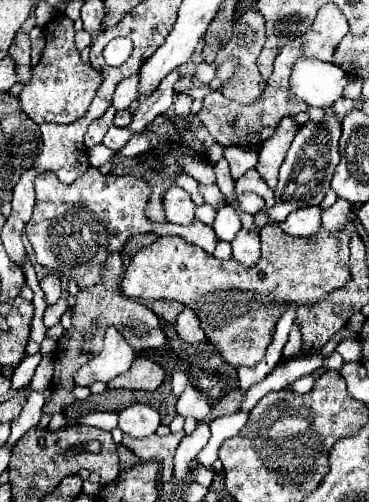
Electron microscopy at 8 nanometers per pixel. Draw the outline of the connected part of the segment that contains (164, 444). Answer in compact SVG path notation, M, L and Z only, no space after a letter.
M183 431L169 433L167 437L151 435L145 439L135 439L135 437L125 435L123 445L129 447L141 461L157 459L161 463L161 481L169 483L173 477L173 451L177 449L181 437L183 437Z

